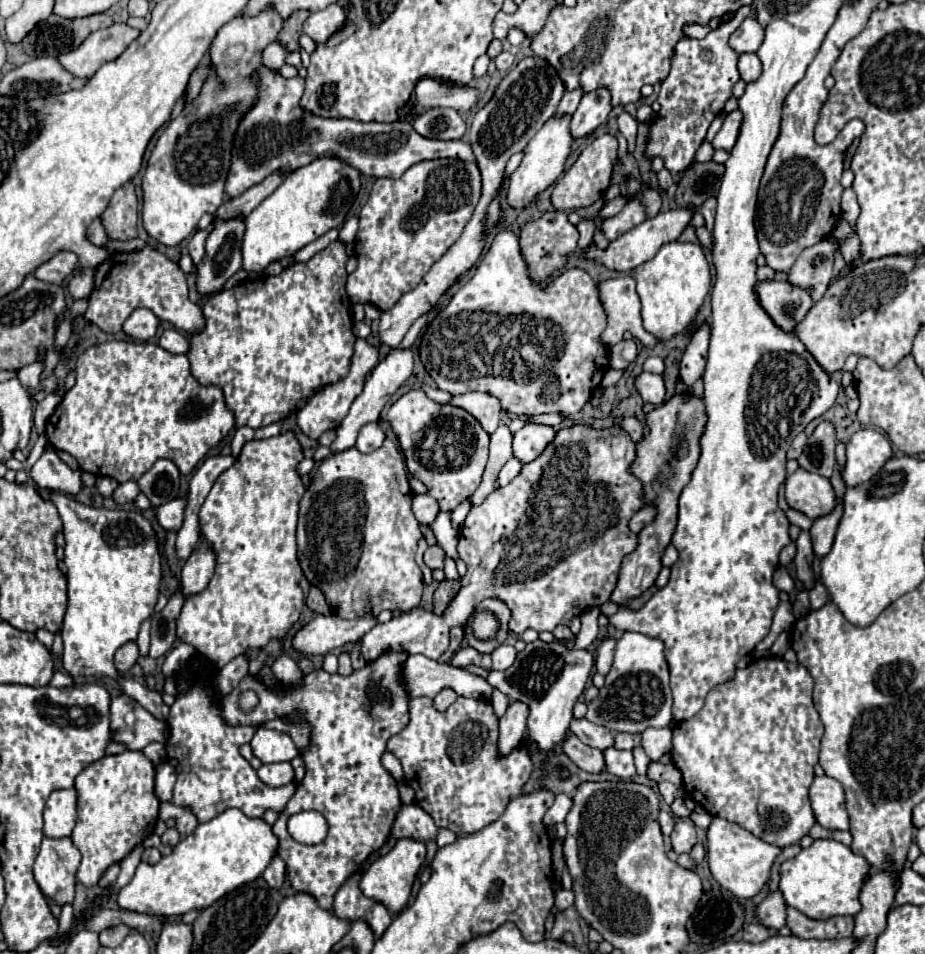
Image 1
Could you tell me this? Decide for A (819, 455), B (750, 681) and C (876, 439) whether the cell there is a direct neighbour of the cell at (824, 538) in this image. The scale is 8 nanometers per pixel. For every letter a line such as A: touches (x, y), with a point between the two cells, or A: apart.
A: apart
B: apart
C: apart

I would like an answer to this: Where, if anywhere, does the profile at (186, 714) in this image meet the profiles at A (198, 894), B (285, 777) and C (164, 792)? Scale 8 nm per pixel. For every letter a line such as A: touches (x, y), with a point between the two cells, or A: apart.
A: touches (228, 809)
B: touches (270, 785)
C: touches (176, 777)

